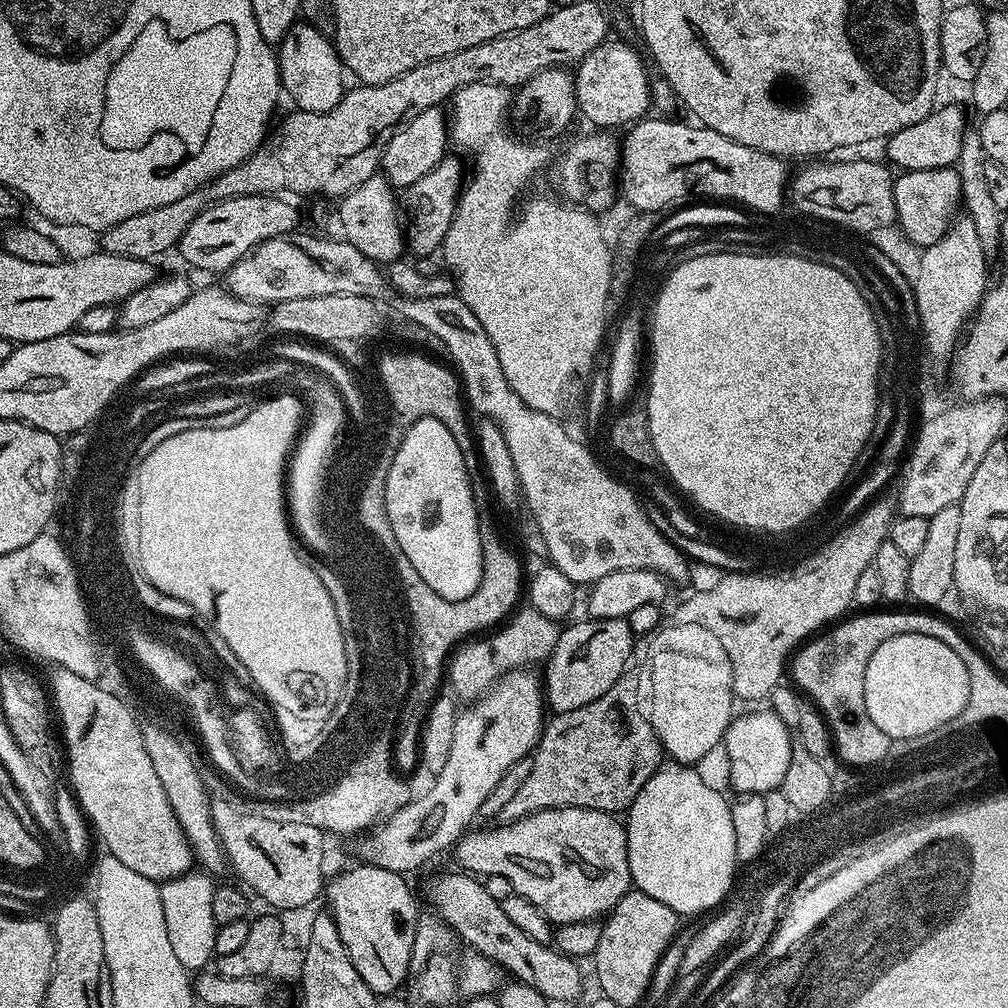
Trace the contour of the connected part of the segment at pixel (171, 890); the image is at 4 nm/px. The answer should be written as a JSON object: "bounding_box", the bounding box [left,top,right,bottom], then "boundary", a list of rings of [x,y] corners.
{"bounding_box":[160,870,216,974],"boundary":[[[189,870],[173,880],[160,884],[162,898],[162,915],[166,918],[166,934],[170,937],[170,947],[178,962],[196,974],[207,969],[216,956],[216,929],[214,922],[213,899],[216,884],[213,877],[203,870]]]}

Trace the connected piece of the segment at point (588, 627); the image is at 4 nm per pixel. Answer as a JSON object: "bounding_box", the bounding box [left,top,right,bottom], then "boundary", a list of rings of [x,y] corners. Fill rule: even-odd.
{"bounding_box":[543,616,634,714],"boundary":[[[618,616],[601,620],[583,619],[577,624],[569,623],[569,628],[565,627],[561,631],[554,650],[543,665],[544,699],[547,707],[556,714],[590,706],[592,702],[602,698],[602,694],[606,694],[610,686],[621,683],[620,675],[632,656],[634,634],[627,619]]]}

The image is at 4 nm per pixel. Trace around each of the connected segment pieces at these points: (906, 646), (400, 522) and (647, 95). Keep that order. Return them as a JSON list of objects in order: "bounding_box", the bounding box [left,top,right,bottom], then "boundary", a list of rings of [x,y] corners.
[{"bounding_box":[868,636,968,741],"boundary":[[[900,636],[900,640],[885,642],[884,648],[877,650],[876,656],[870,658],[870,667],[868,667],[868,712],[870,722],[874,722],[874,726],[878,726],[878,730],[882,730],[882,734],[886,734],[889,741],[914,739],[920,735],[930,734],[931,731],[938,730],[939,727],[948,723],[948,716],[956,716],[956,712],[960,712],[960,704],[964,704],[964,696],[968,696],[968,680],[964,680],[964,668],[960,668],[960,660],[956,660],[956,656],[952,656],[952,652],[948,652],[948,648],[944,648],[944,644],[936,644],[936,640],[924,640],[924,636]]]},{"bounding_box":[388,416,484,600],"boundary":[[[423,416],[407,425],[398,441],[398,450],[394,452],[390,466],[388,508],[392,525],[396,527],[398,542],[404,544],[406,558],[411,558],[415,568],[420,568],[422,582],[427,582],[444,600],[470,598],[470,594],[478,590],[478,582],[482,582],[484,563],[479,538],[479,518],[474,514],[474,505],[468,500],[472,483],[462,452],[458,450],[450,431],[438,418],[430,416]]]},{"bounding_box":[575,38,652,130],"boundary":[[[616,38],[609,39],[590,50],[575,69],[576,107],[581,117],[597,124],[597,129],[616,130],[619,124],[631,125],[641,119],[652,104],[652,85],[644,69],[645,57],[640,57],[632,46]]]}]

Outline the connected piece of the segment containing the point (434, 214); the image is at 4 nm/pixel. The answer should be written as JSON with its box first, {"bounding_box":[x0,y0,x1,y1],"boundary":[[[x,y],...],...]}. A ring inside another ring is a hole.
{"bounding_box":[402,154,466,256],"boundary":[[[445,154],[430,170],[430,174],[422,174],[418,182],[414,182],[403,193],[402,212],[406,217],[406,248],[412,256],[430,256],[441,251],[446,230],[452,221],[452,215],[456,212],[456,206],[460,198],[460,189],[466,183],[466,168],[460,165],[459,155]]]}

